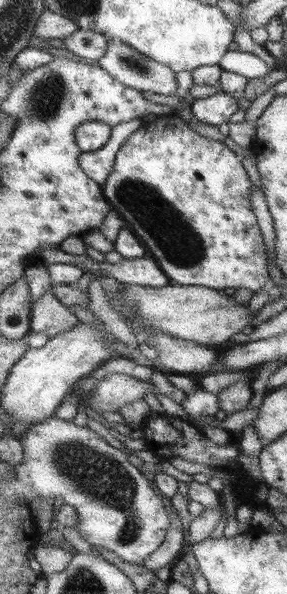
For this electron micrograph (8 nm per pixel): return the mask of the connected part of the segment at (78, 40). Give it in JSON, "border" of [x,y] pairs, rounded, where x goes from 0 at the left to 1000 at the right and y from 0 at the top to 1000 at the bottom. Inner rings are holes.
{"border":[[[268,51],[220,66],[220,82],[282,98],[341,103],[366,89],[376,66],[366,59],[321,52]]]}

